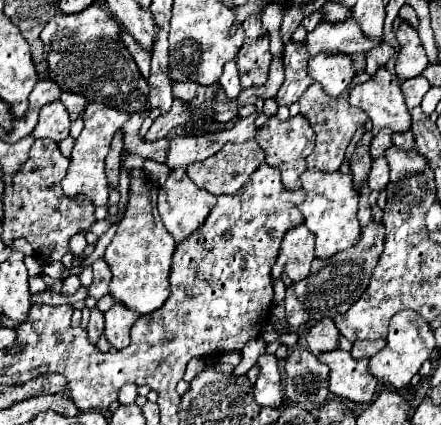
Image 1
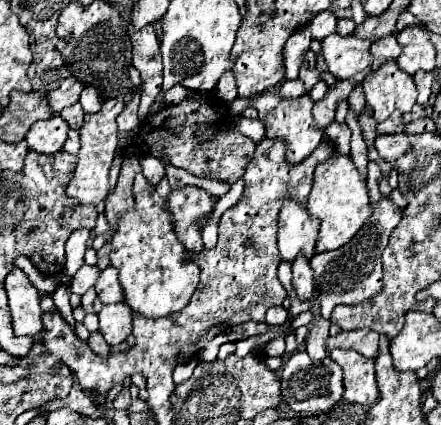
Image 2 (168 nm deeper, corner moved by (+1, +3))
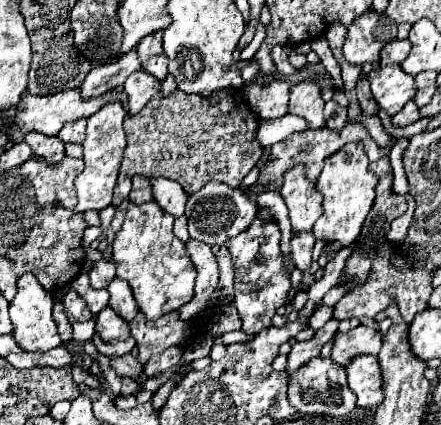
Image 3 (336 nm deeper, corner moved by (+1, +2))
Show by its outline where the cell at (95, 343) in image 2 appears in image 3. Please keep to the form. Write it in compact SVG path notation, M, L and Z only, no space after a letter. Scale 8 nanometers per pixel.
M126 353L124 357L112 357L112 369L118 375L128 375L132 379L138 379L144 373L144 365L140 365L140 361L130 353Z

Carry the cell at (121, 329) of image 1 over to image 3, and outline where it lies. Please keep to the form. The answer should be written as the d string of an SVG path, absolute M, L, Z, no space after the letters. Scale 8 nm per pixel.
M104 307L96 317L96 333L106 343L126 341L130 337L130 325L120 315L116 315L110 307Z

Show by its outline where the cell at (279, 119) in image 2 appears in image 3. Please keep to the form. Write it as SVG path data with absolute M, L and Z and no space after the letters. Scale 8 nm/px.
M316 79L302 81L290 89L290 113L300 115L310 123L310 129L322 129L326 125L324 121L324 99L322 99L322 87Z

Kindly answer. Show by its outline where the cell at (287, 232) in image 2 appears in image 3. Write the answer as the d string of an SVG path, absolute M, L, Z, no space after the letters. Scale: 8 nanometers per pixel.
M292 167L284 173L282 197L290 211L292 231L308 231L314 227L316 219L322 215L322 199L316 183L310 181L304 173L304 167Z

